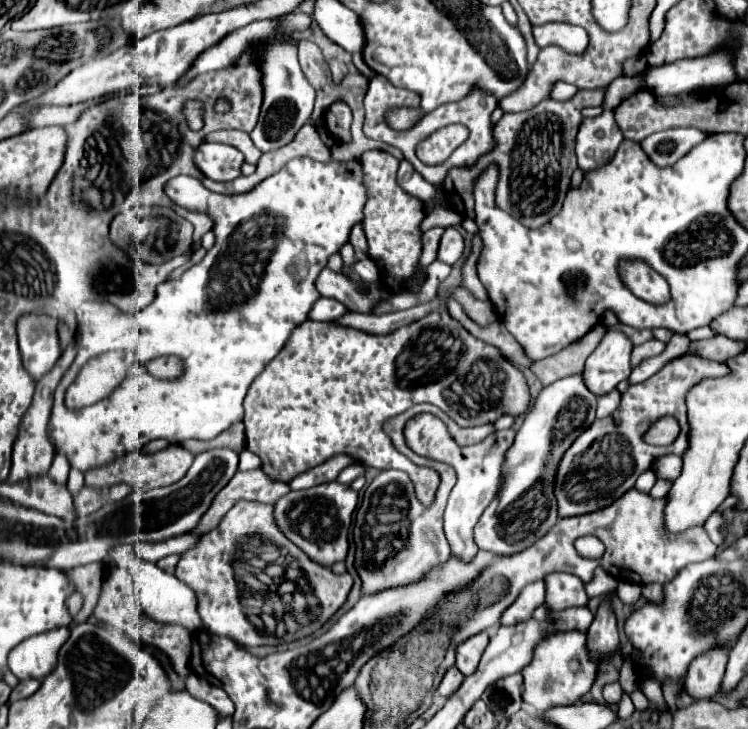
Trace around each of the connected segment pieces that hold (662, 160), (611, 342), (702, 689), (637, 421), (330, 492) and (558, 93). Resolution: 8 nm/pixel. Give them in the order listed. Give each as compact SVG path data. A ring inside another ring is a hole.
M676 128L670 132L650 134L646 140L642 140L642 150L658 168L666 168L676 164L704 138L706 134L696 128Z
M608 330L598 348L588 356L586 368L582 372L586 388L594 396L604 396L612 392L618 382L630 376L630 350L632 342L622 330Z
M714 648L712 652L706 652L704 656L696 658L686 674L684 690L694 700L712 698L722 682L724 668L728 662L728 650L726 648Z
M684 354L672 362L668 362L658 374L648 378L642 384L630 386L620 400L618 412L610 414L604 420L596 420L586 432L578 436L578 440L568 448L566 456L560 462L558 478L556 478L556 498L558 498L558 516L582 516L596 510L602 510L614 500L622 498L626 490L634 488L636 478L650 470L652 464L668 454L684 456L688 448L688 420L686 420L686 394L688 390L706 380L730 374L730 368L722 362L706 360L698 354ZM660 416L674 416L682 424L682 438L678 438L672 446L658 448L642 442L642 434L646 428Z
M326 482L302 492L288 492L274 504L274 520L282 534L302 548L310 560L332 566L342 562L348 554L348 530L352 522L352 512L358 504L358 494L340 482Z
M558 82L552 88L552 98L554 100L570 100L572 98L572 86L566 84L566 82Z

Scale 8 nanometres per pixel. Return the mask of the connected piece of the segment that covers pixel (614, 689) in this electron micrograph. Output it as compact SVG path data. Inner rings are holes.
M608 684L604 688L604 698L608 704L618 704L622 700L622 694L624 694L624 690L620 684Z

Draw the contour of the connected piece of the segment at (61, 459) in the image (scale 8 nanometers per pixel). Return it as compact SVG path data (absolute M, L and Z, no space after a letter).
M56 454L56 458L54 458L54 462L52 462L52 466L50 466L50 474L52 474L52 478L56 480L56 482L62 482L62 484L66 484L66 480L68 480L68 470L70 470L70 462L66 460L66 456L64 454Z

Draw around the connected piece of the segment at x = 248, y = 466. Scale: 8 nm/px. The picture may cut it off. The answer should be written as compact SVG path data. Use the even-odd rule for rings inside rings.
M242 450L240 452L240 470L242 472L248 472L248 470L256 470L262 466L262 460L256 458L256 454L248 452L248 450Z

